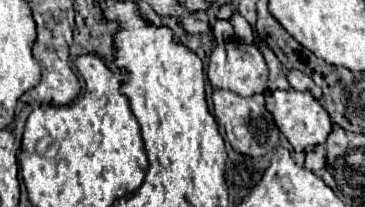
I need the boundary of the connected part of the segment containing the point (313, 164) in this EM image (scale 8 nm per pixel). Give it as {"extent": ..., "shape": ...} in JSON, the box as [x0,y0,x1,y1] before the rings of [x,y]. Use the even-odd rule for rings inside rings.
{"extent":[305,146,327,172],"shape":[[[315,146],[315,148],[311,148],[311,150],[307,152],[305,168],[317,172],[317,170],[325,168],[325,162],[327,162],[327,150],[325,150],[325,146]]]}

